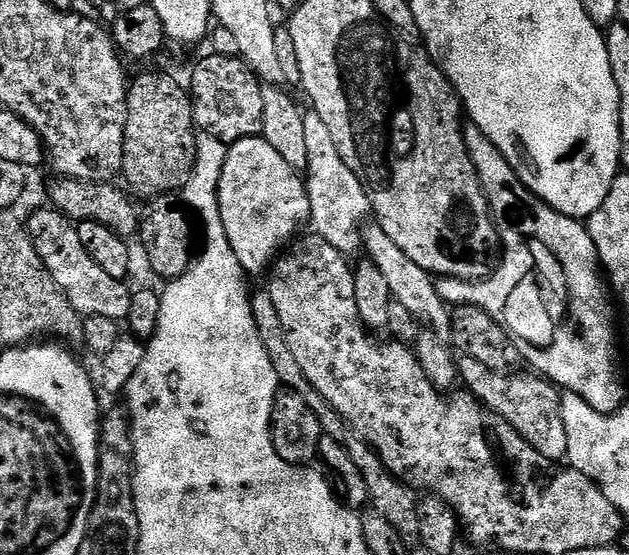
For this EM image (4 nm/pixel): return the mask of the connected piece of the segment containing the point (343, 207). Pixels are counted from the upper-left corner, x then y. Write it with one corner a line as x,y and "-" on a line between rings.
312,110
304,115
304,134
308,145
308,166
304,174
306,193
310,196
310,219
313,231
329,245
336,247
345,256
352,256
361,249
362,233
368,217
371,215
370,195
362,187
362,180
348,170
328,126

